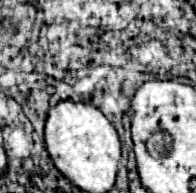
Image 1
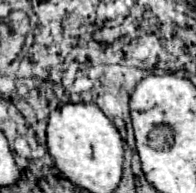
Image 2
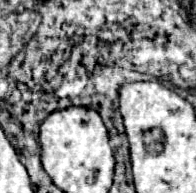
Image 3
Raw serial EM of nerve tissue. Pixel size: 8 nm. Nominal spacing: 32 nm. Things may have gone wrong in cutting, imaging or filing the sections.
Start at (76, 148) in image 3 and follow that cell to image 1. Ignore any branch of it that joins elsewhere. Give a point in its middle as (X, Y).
(83, 145)

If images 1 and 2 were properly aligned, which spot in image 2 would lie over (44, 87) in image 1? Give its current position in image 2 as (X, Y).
(44, 89)

